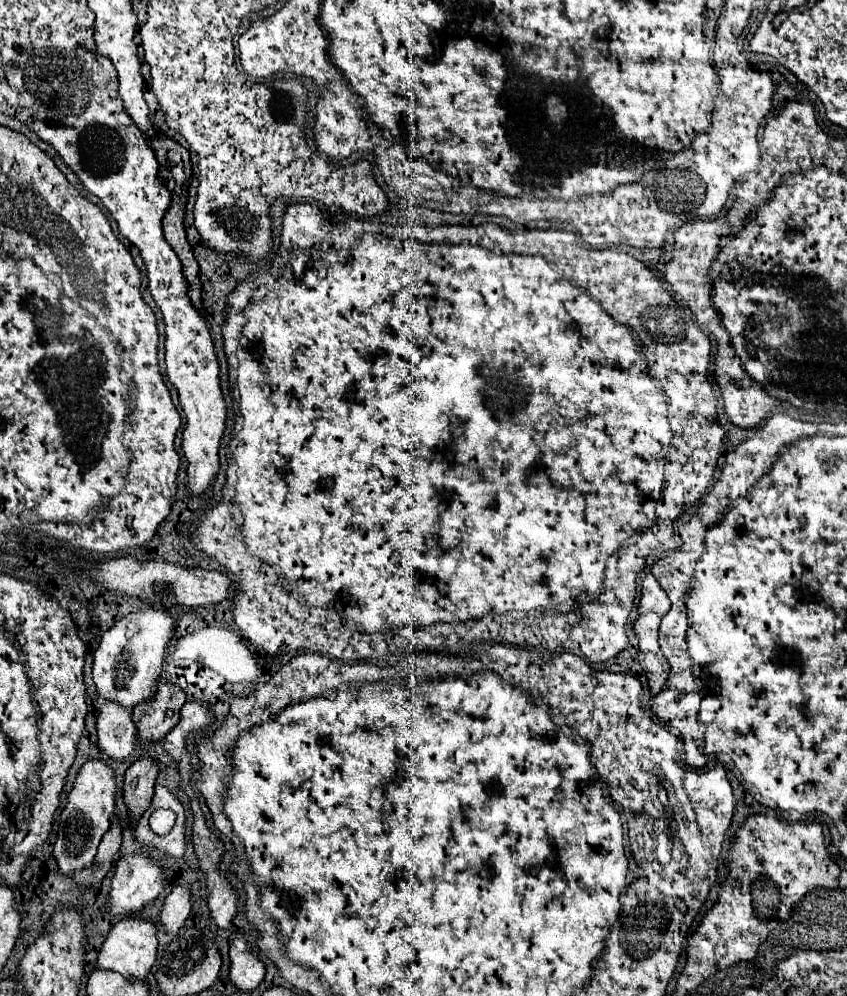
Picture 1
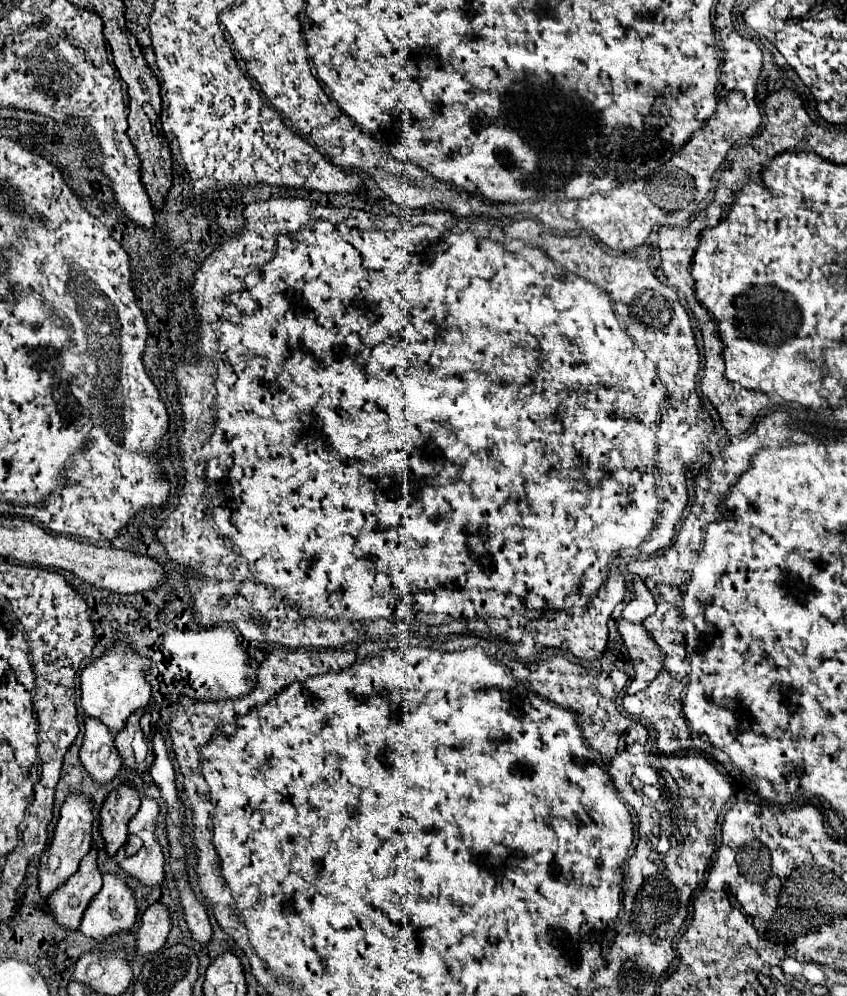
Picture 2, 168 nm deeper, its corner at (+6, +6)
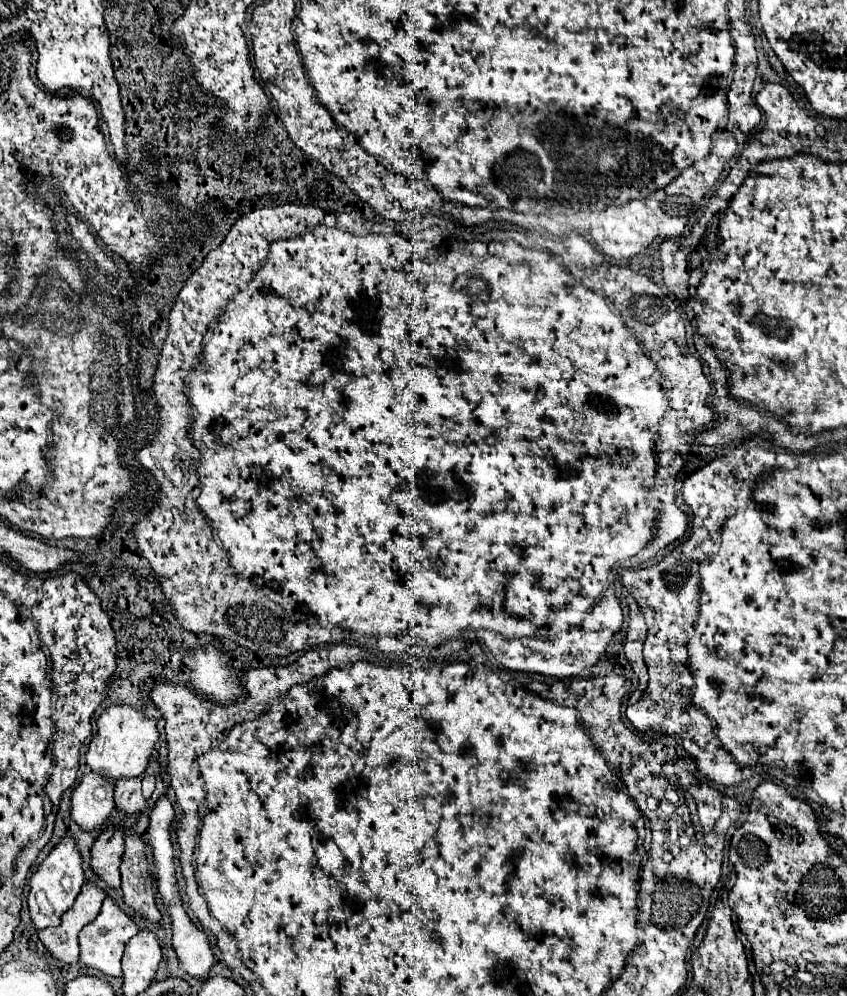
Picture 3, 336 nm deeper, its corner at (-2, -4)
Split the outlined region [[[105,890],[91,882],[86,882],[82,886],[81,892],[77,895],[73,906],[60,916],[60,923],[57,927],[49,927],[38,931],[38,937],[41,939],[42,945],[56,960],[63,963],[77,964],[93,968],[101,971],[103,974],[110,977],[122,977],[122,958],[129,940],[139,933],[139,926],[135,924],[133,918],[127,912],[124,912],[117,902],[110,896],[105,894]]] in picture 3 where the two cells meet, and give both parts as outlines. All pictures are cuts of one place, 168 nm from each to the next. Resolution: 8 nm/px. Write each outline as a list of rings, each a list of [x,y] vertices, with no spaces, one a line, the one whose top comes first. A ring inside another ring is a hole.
[[[86,882],[73,906],[60,916],[58,926],[38,931],[42,945],[56,960],[66,965],[79,963],[79,933],[101,912],[103,900],[107,896],[105,893],[96,884]]]
[[[110,896],[103,900],[101,912],[93,922],[89,922],[83,927],[78,936],[80,946],[79,963],[82,965],[101,971],[110,977],[122,977],[122,958],[129,940],[139,933],[139,926],[135,924],[133,918],[124,912],[117,902]]]

